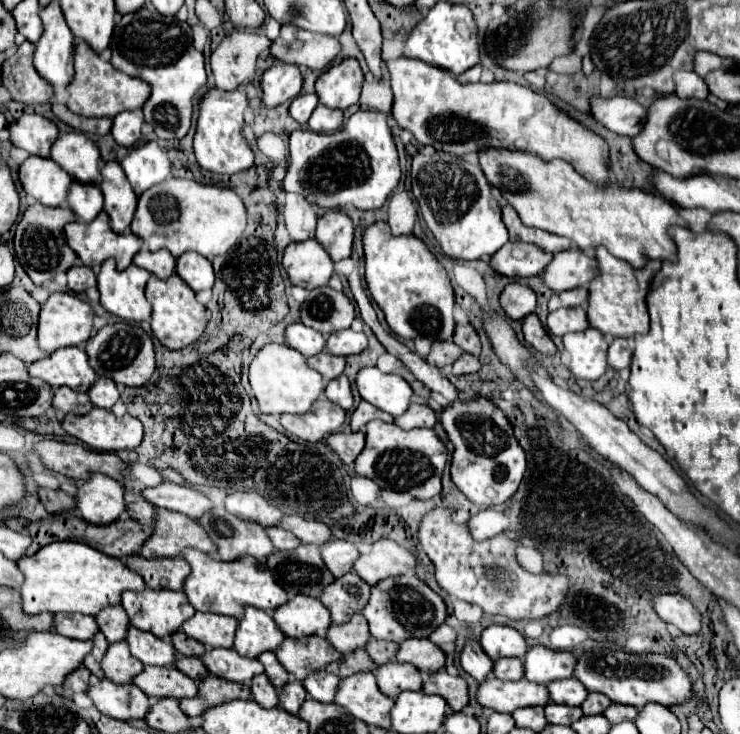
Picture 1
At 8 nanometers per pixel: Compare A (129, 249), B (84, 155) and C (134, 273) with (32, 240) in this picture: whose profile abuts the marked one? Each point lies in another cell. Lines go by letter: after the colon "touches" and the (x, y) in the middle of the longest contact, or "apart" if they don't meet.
A: touches (68, 242)
B: apart
C: apart

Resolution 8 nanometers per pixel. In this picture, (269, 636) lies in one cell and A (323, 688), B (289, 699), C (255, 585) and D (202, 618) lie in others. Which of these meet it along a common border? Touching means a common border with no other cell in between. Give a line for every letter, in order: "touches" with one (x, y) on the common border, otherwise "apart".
A: apart
B: apart
C: touches (254, 607)
D: touches (235, 633)

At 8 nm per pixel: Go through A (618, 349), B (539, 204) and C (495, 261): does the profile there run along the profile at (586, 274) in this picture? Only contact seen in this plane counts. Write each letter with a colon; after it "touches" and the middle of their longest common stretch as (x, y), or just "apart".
A: apart
B: touches (582, 250)
C: touches (547, 265)

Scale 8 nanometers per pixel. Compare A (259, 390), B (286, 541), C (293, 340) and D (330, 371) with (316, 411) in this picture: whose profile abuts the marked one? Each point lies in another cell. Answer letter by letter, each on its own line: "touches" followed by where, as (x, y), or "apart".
A: touches (306, 412)
B: apart
C: apart
D: apart

